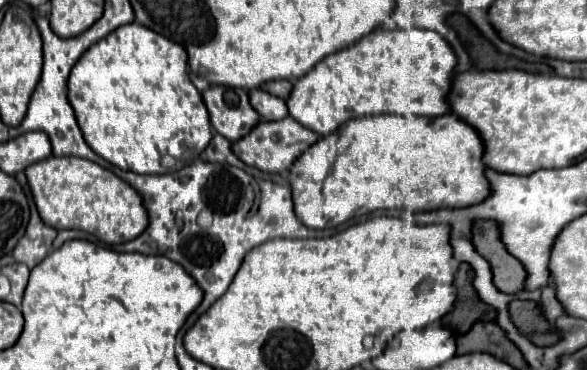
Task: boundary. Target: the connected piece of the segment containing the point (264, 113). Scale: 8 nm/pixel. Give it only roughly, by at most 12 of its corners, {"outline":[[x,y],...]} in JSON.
{"outline":[[260,88],[250,90],[250,106],[262,120],[288,116],[284,100]]}

